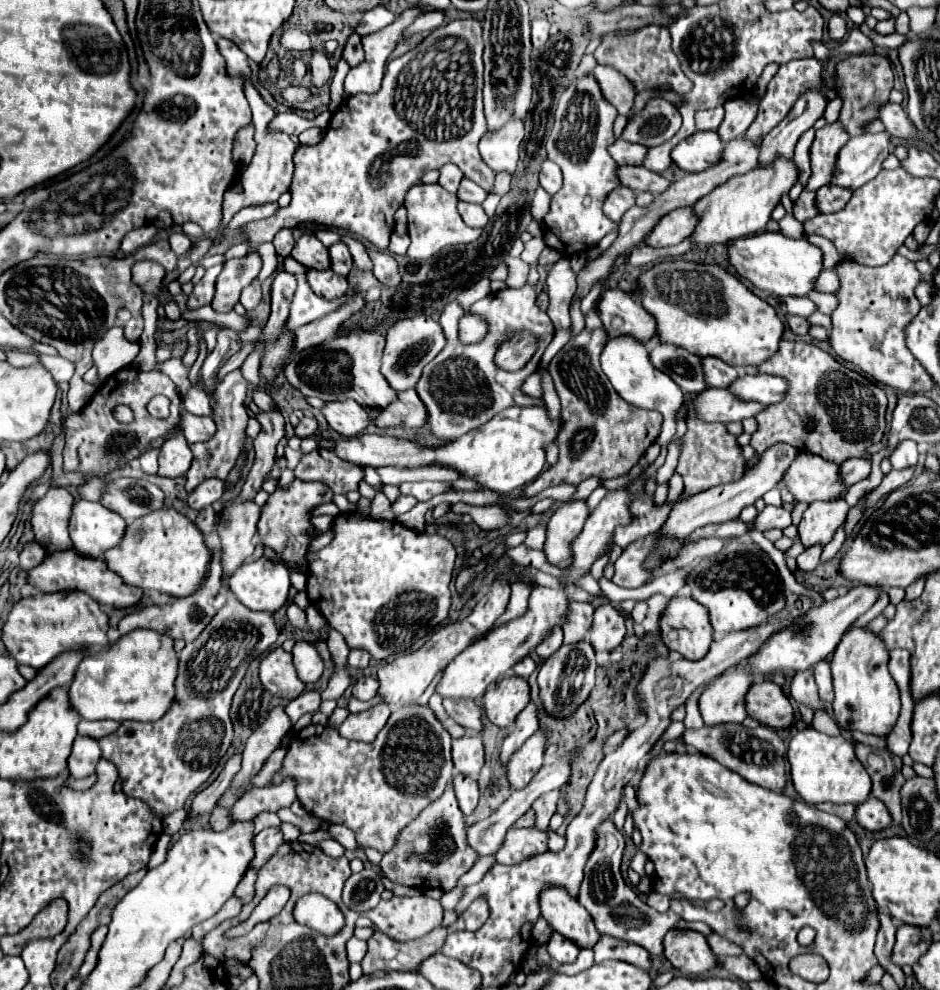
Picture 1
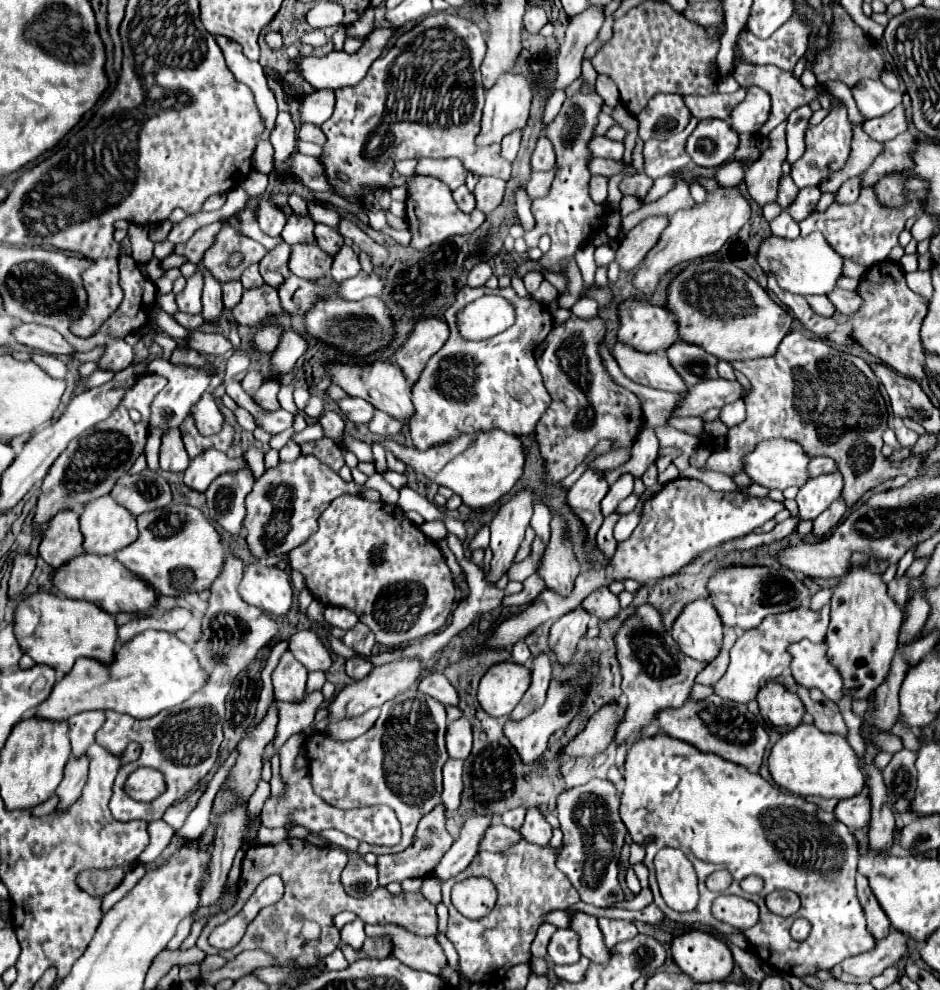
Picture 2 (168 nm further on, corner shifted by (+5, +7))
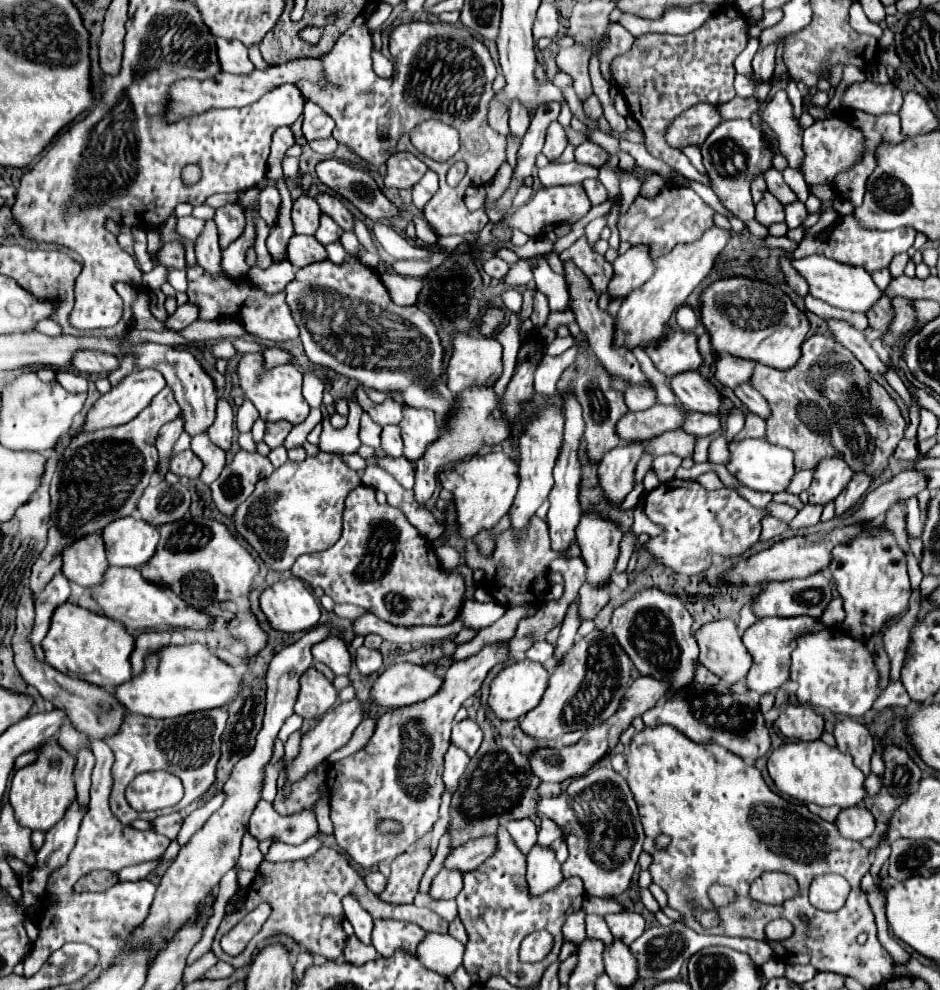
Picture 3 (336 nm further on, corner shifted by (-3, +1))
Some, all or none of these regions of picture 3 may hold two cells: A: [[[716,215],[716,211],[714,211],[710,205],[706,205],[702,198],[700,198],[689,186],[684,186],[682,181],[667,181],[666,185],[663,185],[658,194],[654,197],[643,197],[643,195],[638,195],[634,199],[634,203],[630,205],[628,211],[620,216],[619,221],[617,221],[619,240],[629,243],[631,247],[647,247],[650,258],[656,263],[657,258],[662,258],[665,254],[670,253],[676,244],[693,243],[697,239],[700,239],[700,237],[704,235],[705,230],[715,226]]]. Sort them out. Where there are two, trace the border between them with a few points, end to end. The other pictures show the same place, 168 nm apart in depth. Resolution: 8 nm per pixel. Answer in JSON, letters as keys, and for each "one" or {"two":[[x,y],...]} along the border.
{"A":"one"}

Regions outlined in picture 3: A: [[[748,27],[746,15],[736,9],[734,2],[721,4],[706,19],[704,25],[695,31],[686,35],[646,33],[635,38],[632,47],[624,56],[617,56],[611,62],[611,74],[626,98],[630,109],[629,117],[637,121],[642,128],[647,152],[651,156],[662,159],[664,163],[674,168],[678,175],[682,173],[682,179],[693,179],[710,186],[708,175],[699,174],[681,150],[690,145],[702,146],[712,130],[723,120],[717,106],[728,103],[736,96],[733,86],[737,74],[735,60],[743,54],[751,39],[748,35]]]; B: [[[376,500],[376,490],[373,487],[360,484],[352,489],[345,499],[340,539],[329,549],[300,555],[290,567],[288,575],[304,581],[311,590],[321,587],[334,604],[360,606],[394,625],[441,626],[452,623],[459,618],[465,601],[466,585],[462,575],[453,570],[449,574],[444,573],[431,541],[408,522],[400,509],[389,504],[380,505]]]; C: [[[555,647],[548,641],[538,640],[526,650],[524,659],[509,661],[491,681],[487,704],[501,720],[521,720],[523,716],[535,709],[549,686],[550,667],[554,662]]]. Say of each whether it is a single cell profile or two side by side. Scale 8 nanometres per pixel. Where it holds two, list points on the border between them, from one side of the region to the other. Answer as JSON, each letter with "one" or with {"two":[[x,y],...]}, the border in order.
{"A":{"two":[[716,106],[710,102],[694,104],[668,126],[664,139],[680,150]]},"B":"one","C":{"two":[[524,658],[527,657],[530,660],[537,661],[549,669]]}}

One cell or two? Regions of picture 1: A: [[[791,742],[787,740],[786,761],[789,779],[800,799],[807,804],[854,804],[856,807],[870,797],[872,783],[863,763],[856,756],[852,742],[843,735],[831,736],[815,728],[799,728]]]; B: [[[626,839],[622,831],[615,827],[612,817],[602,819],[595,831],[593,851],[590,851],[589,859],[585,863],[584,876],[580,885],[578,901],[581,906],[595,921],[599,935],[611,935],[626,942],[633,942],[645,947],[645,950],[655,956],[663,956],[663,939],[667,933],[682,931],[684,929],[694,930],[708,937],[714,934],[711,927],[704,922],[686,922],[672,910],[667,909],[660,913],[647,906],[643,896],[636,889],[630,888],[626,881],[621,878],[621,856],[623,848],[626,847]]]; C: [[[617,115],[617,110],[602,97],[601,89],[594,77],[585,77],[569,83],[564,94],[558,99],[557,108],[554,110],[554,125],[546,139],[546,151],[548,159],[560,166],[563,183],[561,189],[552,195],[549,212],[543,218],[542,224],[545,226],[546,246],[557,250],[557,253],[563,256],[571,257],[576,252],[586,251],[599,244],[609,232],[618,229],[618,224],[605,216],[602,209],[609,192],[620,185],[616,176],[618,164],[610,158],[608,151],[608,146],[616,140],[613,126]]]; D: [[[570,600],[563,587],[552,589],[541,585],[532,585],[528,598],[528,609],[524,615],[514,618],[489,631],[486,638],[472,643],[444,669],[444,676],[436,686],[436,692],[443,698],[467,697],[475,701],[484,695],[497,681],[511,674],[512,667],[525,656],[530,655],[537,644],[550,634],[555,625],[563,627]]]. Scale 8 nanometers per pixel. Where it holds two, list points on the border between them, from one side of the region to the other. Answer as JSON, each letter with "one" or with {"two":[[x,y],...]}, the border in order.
{"A":"one","B":"one","C":"one","D":"one"}

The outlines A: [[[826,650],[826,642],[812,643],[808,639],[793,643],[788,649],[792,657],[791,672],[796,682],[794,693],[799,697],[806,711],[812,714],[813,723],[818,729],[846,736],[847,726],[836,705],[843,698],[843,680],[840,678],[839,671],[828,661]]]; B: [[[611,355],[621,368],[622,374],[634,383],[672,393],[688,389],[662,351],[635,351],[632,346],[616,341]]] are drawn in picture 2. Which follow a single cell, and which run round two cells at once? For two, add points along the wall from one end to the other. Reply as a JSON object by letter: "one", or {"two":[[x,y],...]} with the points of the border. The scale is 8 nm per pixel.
{"A":{"two":[[796,684],[814,687],[835,703]]},"B":"one"}

